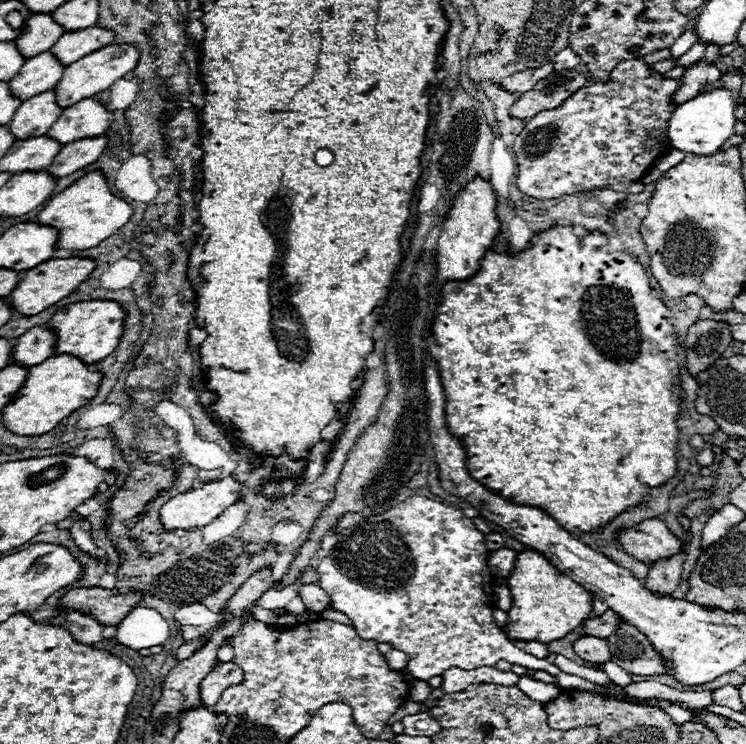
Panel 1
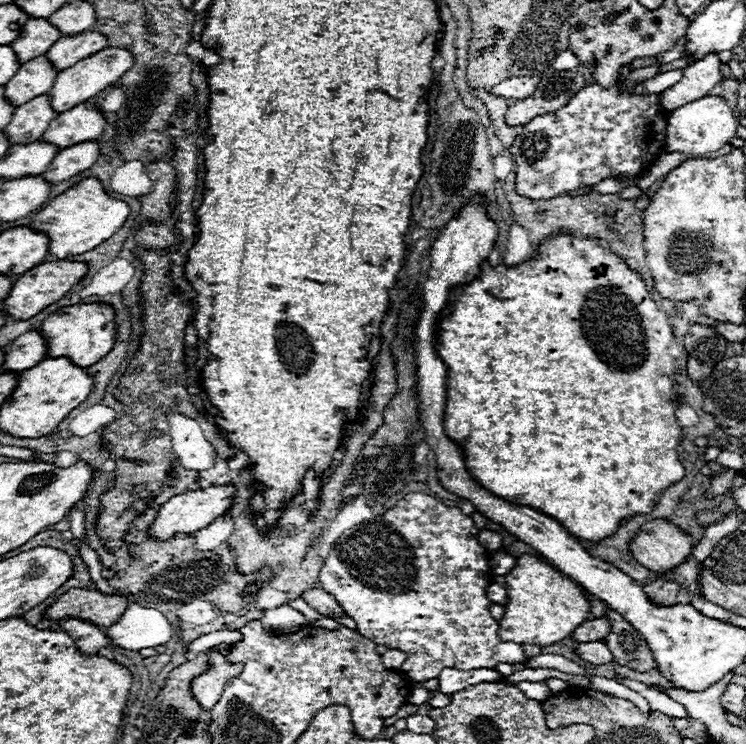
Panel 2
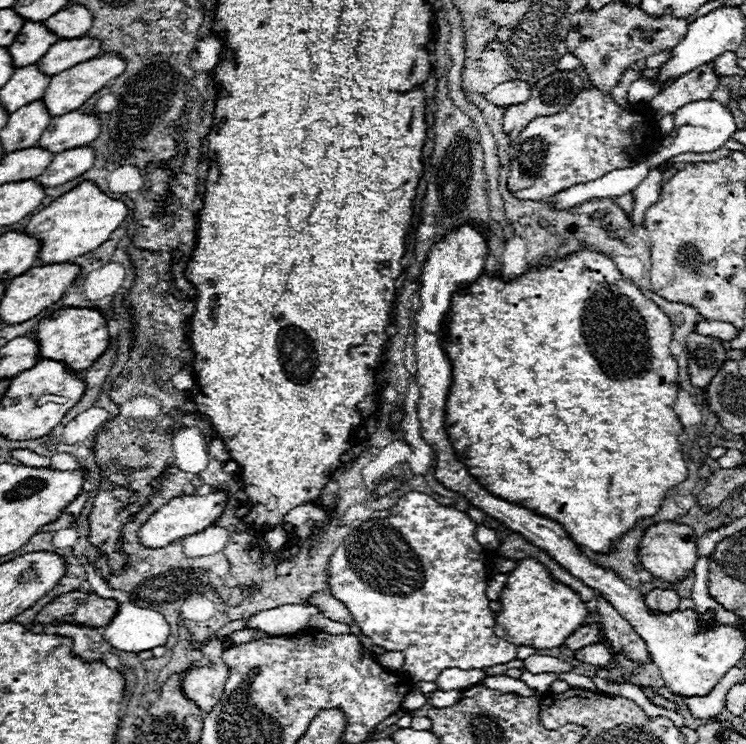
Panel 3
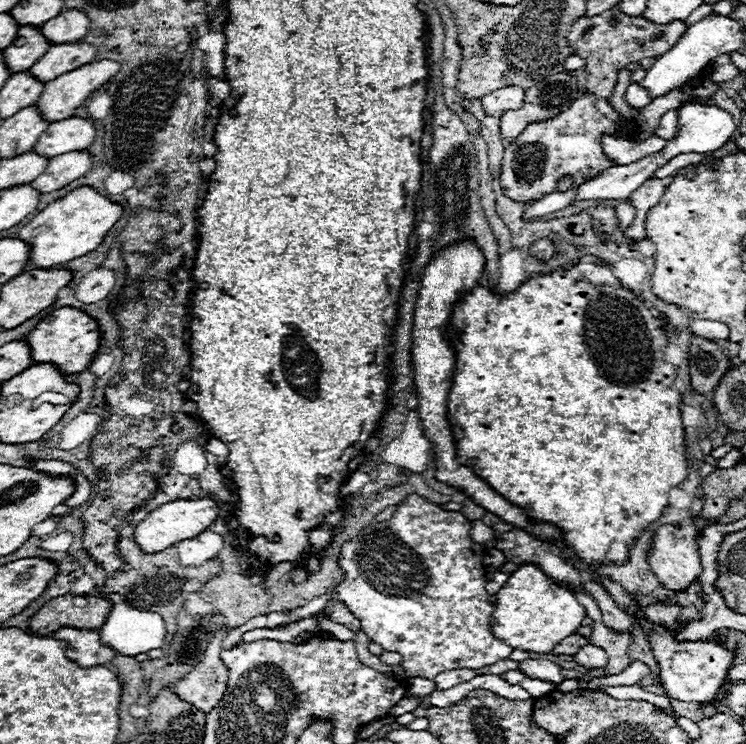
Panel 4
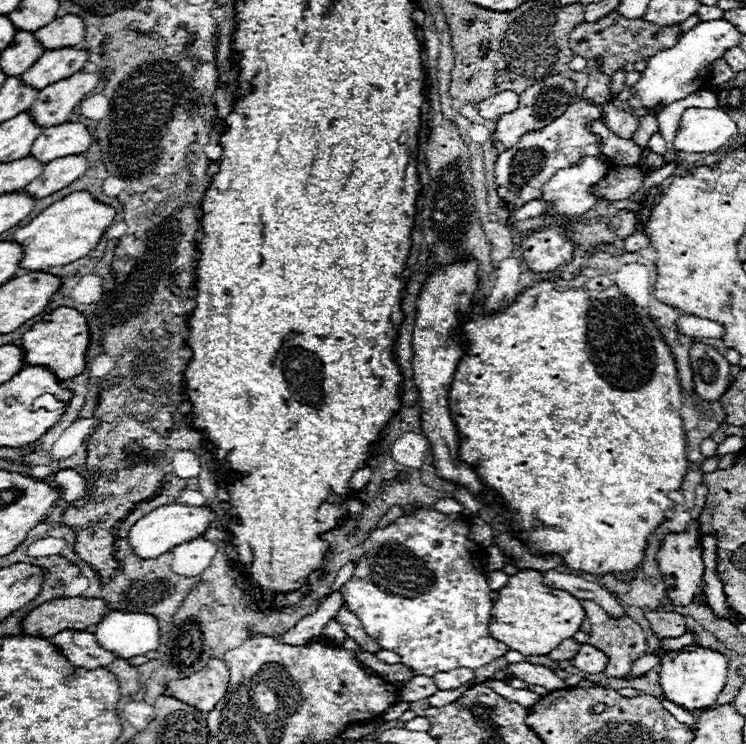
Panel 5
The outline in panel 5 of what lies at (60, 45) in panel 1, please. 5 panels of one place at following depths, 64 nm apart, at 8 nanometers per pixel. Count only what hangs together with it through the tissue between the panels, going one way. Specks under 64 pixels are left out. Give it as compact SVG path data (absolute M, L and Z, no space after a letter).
M60 48L58 52L44 52L34 62L34 66L28 68L28 72L20 76L20 80L26 86L42 90L58 80L64 80L80 72L86 60L88 60L88 52L76 50L76 48Z

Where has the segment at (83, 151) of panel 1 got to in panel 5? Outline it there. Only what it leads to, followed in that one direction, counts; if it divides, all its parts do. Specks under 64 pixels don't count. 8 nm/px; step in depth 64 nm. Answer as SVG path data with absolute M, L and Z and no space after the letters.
M84 156L58 158L58 160L52 160L50 164L46 164L42 174L34 182L30 182L24 190L36 200L46 198L46 196L66 188L74 180L78 180L86 170L88 170L88 162Z

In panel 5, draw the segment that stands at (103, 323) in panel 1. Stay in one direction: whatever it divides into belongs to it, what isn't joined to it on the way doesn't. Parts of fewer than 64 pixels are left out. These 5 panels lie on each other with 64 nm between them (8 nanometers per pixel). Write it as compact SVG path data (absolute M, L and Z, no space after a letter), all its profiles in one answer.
M60 306L50 314L46 314L40 322L36 322L32 330L20 338L20 346L24 350L24 362L28 366L44 366L50 372L54 372L58 380L74 378L86 368L86 360L84 360L84 352L88 346L86 318L74 308Z

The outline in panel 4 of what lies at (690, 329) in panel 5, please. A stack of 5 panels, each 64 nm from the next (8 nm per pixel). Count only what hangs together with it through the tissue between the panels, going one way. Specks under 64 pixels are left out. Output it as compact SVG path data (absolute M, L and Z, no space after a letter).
M692 318L688 324L688 330L694 336L702 336L702 338L710 338L710 340L714 340L714 338L726 340L726 336L730 334L726 324L716 322L716 320L704 320L704 318Z

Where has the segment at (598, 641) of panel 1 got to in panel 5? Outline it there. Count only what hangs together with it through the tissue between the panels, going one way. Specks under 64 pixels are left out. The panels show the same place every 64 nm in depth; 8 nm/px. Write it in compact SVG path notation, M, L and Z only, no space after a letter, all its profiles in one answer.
M582 644L578 654L574 656L572 664L586 674L598 674L598 672L604 672L604 668L606 668L606 656L598 648L594 648L590 644Z

